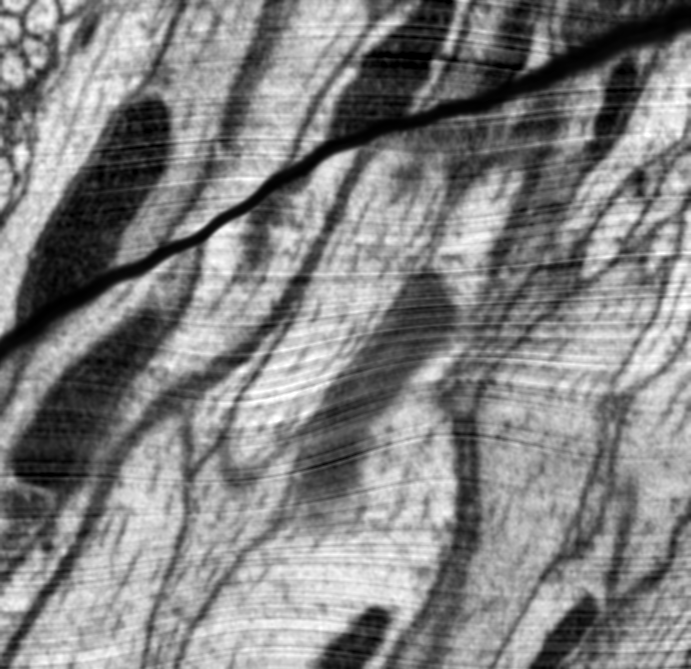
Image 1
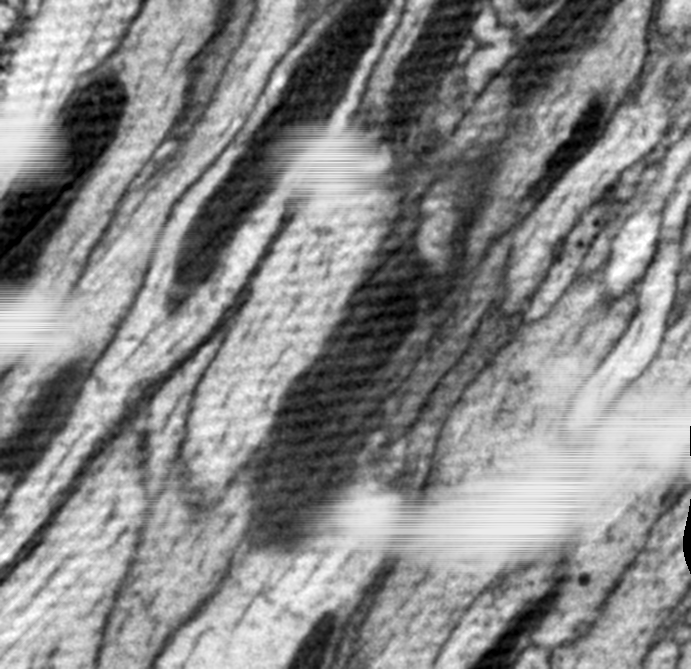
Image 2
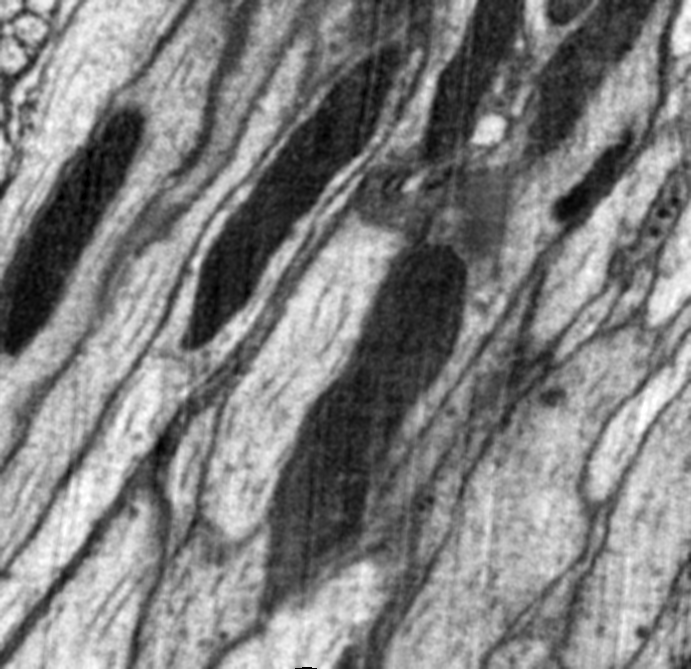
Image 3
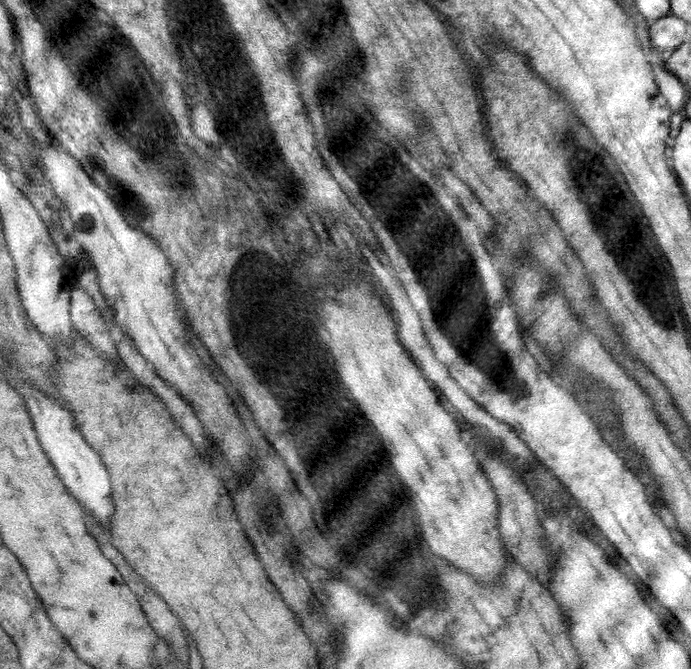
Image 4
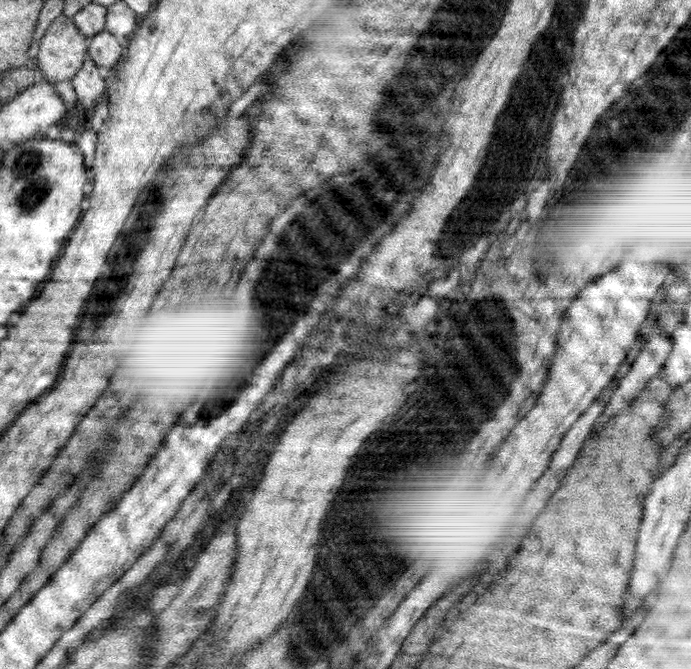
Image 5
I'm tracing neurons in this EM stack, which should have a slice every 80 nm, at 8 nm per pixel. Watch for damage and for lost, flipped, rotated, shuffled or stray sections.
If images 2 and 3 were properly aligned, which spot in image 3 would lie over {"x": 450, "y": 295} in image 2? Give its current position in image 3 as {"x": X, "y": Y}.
{"x": 495, "y": 300}

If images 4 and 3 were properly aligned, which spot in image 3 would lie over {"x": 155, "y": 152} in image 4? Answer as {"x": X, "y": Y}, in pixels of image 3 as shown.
{"x": 539, "y": 160}

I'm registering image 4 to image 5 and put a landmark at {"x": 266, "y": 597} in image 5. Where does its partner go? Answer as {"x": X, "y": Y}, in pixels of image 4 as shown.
{"x": 480, "y": 562}

